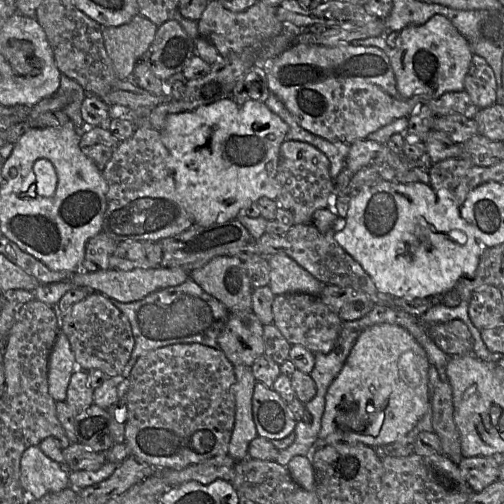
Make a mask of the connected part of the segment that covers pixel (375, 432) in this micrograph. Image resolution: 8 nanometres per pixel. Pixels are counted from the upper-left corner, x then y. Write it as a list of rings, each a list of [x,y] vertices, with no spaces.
[[[380,323],[365,328],[357,337],[347,359],[329,385],[319,438],[332,443],[361,443],[377,450],[405,436],[423,417],[431,402],[430,360],[423,346],[404,327]]]

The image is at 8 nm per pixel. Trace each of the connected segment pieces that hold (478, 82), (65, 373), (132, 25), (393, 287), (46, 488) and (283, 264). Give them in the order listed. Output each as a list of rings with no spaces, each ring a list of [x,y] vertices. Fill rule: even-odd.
[[[476,54],[472,56],[470,69],[464,80],[464,90],[479,108],[497,103],[496,79],[487,61]]]
[[[58,330],[48,363],[49,393],[56,403],[66,400],[71,376],[78,369],[68,337]]]
[[[141,15],[120,26],[103,27],[104,45],[118,79],[130,80],[135,65],[153,42],[157,28]]]
[[[381,181],[367,188],[362,188],[352,195],[344,220],[344,227],[334,233],[335,241],[363,267],[380,292],[399,298],[424,298],[452,289],[462,279],[471,278],[475,275],[484,252],[481,241],[474,236],[474,226],[461,217],[460,205],[458,205],[455,197],[448,190],[436,189],[429,184]]]
[[[39,446],[29,447],[21,457],[20,482],[26,492],[26,501],[72,488],[69,476],[65,465],[50,459]]]
[[[286,254],[269,256],[270,281],[268,287],[274,295],[307,293],[319,295],[325,284],[297,264]]]

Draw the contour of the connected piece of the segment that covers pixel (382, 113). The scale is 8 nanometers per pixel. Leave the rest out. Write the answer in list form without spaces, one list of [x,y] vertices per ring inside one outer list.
[[[297,44],[289,47],[278,57],[263,65],[263,68],[266,72],[271,93],[275,94],[283,102],[285,107],[293,114],[296,121],[308,132],[331,142],[342,142],[351,145],[356,141],[365,140],[370,134],[394,120],[401,117],[409,117],[424,104],[423,98],[404,98],[401,96],[397,88],[396,77],[391,67],[390,59],[377,47],[354,46],[351,44],[334,47]]]

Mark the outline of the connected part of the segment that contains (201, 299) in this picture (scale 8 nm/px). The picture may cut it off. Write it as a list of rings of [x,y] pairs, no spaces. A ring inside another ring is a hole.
[[[191,279],[177,286],[157,290],[133,302],[111,300],[128,319],[134,337],[131,357],[121,373],[125,379],[128,379],[138,358],[150,350],[181,343],[217,347],[217,339],[230,312],[222,302],[206,293]]]

